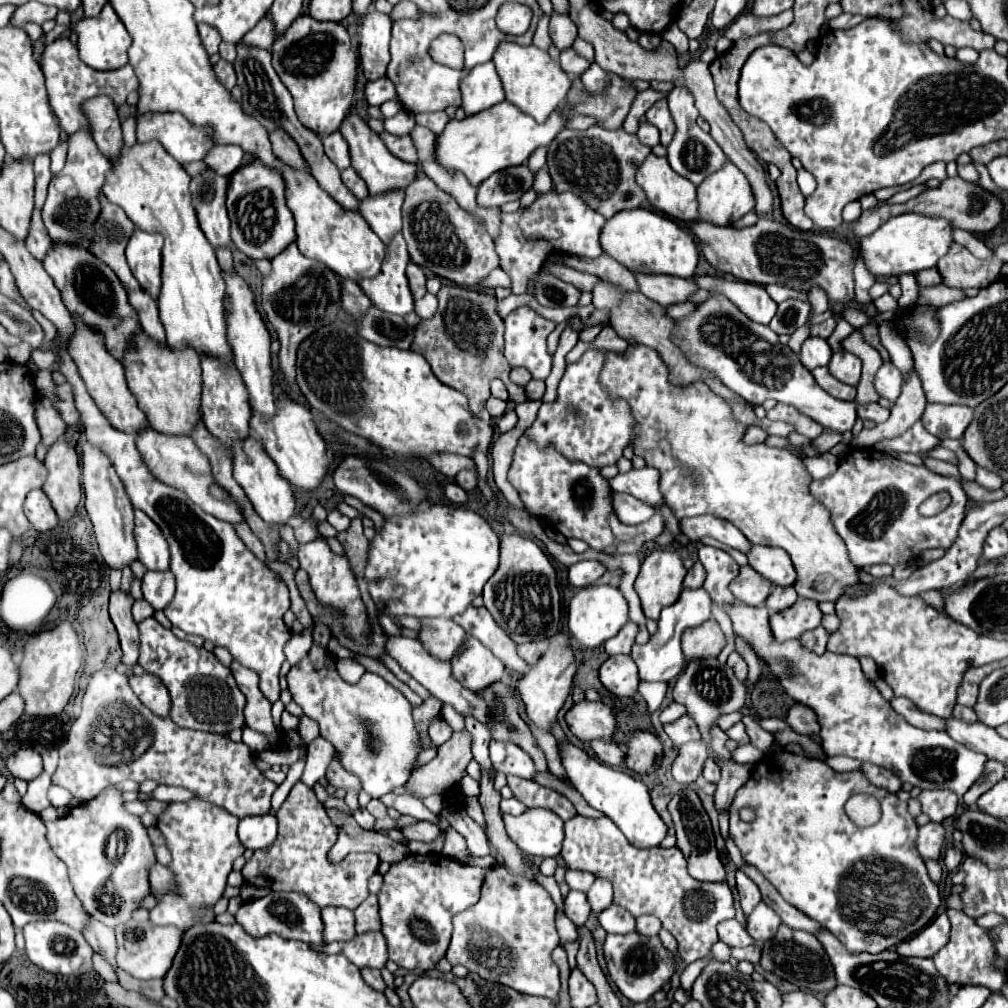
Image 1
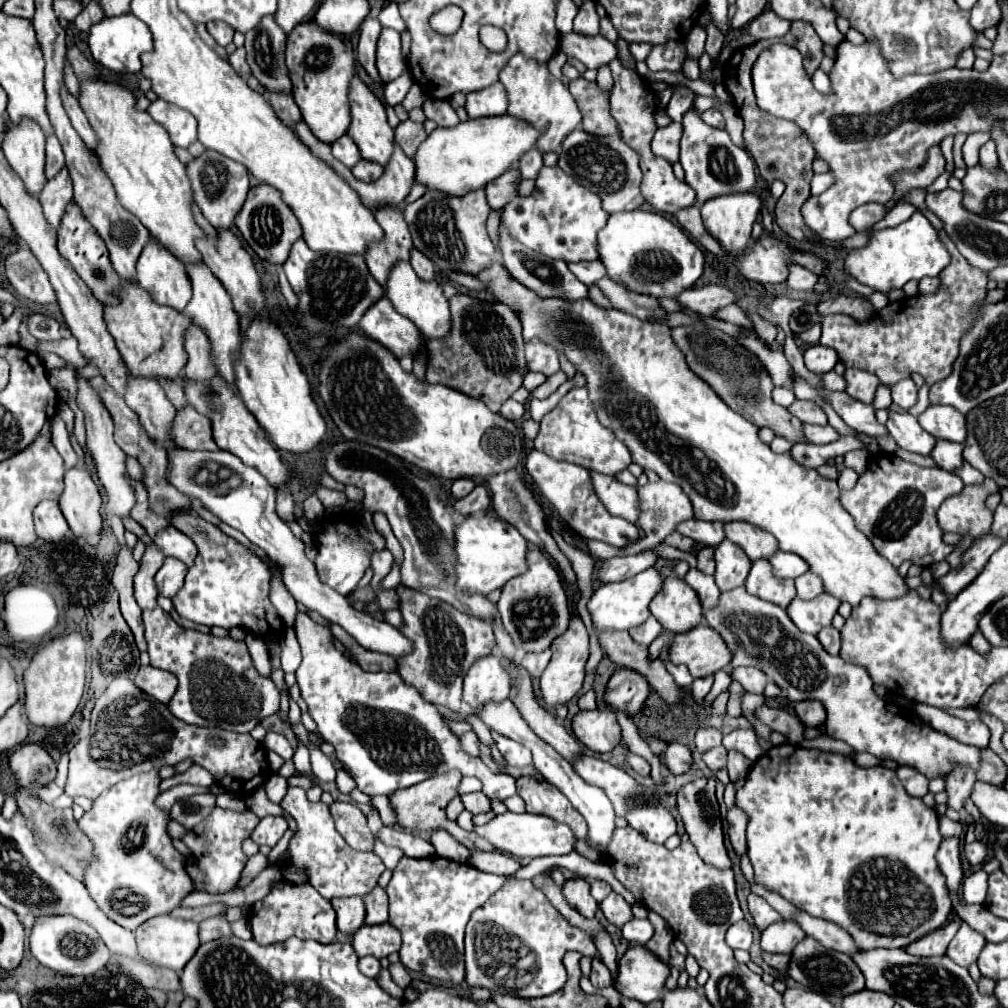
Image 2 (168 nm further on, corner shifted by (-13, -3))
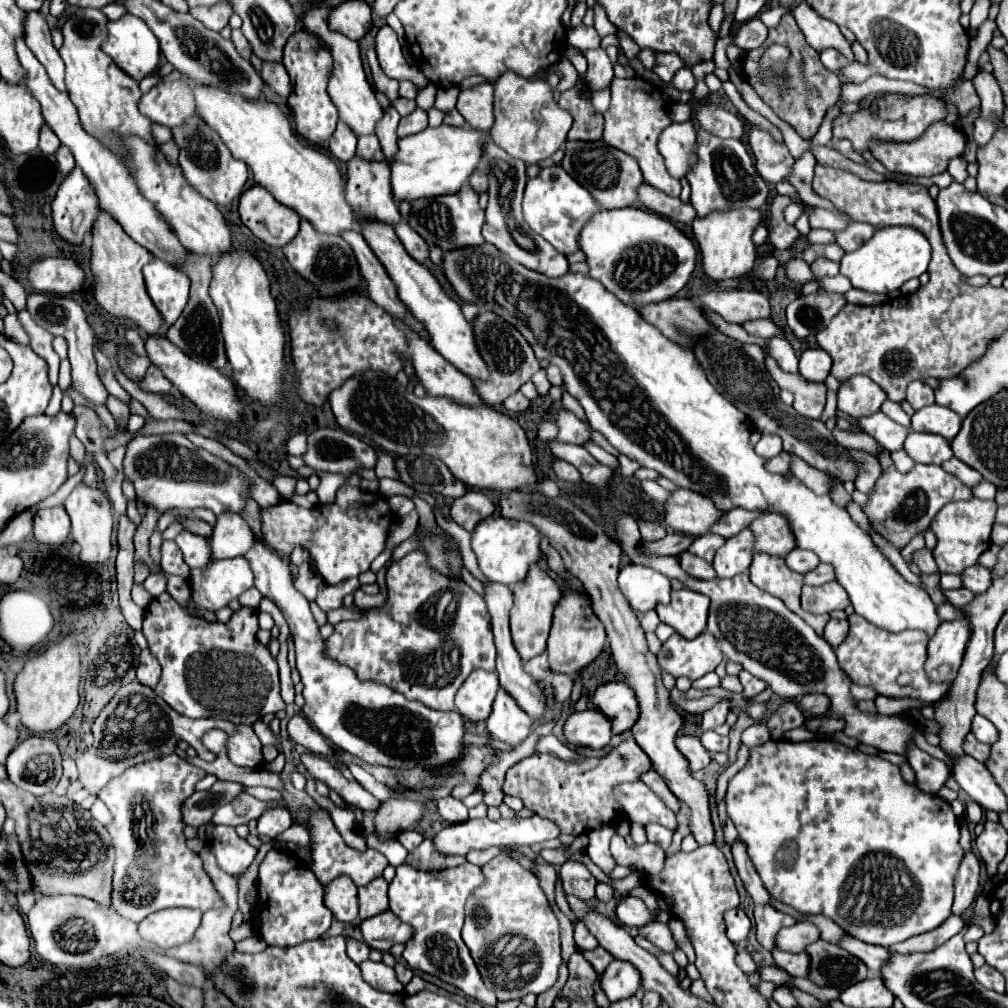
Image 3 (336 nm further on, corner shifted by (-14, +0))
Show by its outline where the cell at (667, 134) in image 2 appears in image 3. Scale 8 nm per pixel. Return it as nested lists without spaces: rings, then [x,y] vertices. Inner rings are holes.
[[[692,121],[672,123],[658,137],[658,151],[666,161],[666,169],[672,177],[682,179],[694,161],[696,129]]]

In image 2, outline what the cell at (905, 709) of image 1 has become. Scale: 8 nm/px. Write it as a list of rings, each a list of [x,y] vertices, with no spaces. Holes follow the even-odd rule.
[[[919,704],[915,710],[925,724],[929,724],[931,728],[935,728],[935,730],[939,730],[939,732],[943,732],[943,734],[947,734],[947,736],[951,736],[963,744],[971,744],[977,748],[985,748],[989,744],[991,732],[979,720],[965,722],[965,720],[953,718],[947,712],[933,708],[933,706],[927,706],[927,704]]]

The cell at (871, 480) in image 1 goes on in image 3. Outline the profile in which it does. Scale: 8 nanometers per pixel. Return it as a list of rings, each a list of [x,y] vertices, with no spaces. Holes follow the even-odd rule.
[[[916,465],[908,473],[900,473],[894,469],[886,469],[874,489],[868,495],[868,503],[862,507],[872,529],[892,543],[898,551],[902,551],[918,533],[926,533],[936,513],[950,501],[970,499],[972,491],[960,483],[954,475],[946,473],[940,465]]]

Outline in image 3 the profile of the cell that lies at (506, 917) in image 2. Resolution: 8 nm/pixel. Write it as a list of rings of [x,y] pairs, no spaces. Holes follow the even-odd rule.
[[[506,855],[494,857],[482,867],[482,871],[486,883],[468,897],[466,923],[462,927],[462,939],[472,953],[482,981],[496,993],[498,1001],[520,999],[528,993],[540,995],[552,989],[562,965],[560,925],[538,885],[538,879]],[[514,937],[524,939],[518,949],[512,949],[510,945]]]

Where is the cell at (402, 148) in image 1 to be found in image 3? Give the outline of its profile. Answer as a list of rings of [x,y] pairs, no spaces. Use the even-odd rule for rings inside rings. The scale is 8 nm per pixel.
[[[416,109],[414,113],[406,115],[400,119],[400,125],[398,125],[398,137],[408,137],[408,135],[414,135],[414,133],[420,133],[422,129],[428,127],[428,117],[426,117],[426,111],[422,109]]]

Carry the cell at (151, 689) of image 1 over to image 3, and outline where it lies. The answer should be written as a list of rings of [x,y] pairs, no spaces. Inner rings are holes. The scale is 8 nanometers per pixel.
[[[144,649],[142,655],[140,655],[140,665],[138,665],[138,681],[142,685],[148,685],[148,687],[156,687],[156,683],[160,681],[160,663],[156,661],[156,657]]]

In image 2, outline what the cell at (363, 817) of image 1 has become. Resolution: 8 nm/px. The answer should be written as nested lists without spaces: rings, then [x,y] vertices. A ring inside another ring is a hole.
[[[383,826],[383,830],[379,832],[379,838],[381,842],[385,842],[387,846],[395,846],[395,848],[401,848],[405,856],[411,856],[411,858],[429,858],[435,854],[433,846],[423,840],[421,836],[417,834],[411,834],[411,832],[405,832],[405,830],[395,830],[395,828],[389,828],[389,826]]]

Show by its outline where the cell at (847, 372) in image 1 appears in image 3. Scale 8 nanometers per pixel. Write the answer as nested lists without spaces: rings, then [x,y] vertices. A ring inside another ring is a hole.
[[[854,375],[852,379],[846,379],[838,389],[838,409],[856,419],[878,411],[884,399],[884,389],[866,375]]]

